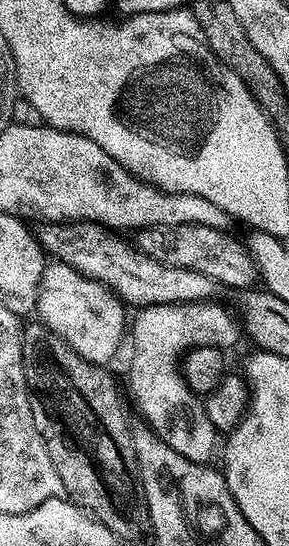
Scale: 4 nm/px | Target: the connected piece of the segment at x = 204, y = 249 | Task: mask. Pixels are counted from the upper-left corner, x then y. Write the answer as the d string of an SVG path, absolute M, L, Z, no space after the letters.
M176 225L175 227L152 227L139 231L136 235L136 246L148 257L160 261L169 267L192 269L212 277L223 288L250 289L259 282L258 266L250 256L247 244L230 236L226 229L208 225Z

